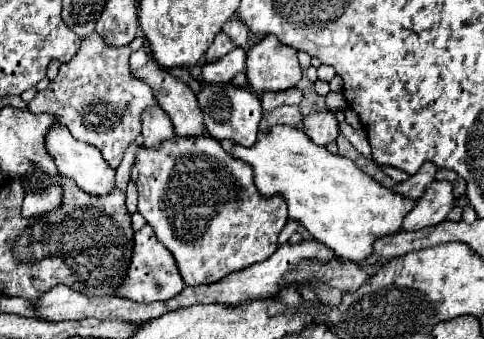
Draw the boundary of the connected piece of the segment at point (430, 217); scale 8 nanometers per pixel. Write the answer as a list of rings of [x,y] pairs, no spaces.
[[[431,181],[425,193],[417,199],[413,209],[403,219],[403,231],[419,231],[423,227],[445,221],[453,209],[453,187],[447,181]]]

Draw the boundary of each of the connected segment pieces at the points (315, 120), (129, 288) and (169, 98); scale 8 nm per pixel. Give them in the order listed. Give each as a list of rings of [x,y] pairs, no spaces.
[[[321,111],[321,113],[311,113],[303,119],[305,133],[311,141],[317,145],[327,145],[329,141],[335,141],[339,135],[339,125],[337,117],[333,111]]]
[[[145,225],[143,229],[139,229],[133,237],[133,255],[125,273],[123,283],[117,287],[115,295],[117,297],[125,297],[131,301],[139,301],[139,303],[151,303],[151,301],[169,301],[175,295],[179,295],[183,291],[185,283],[179,275],[179,269],[175,265],[175,259],[171,255],[171,251],[155,237],[153,229],[149,225]]]
[[[149,59],[149,63],[141,69],[131,69],[131,73],[135,79],[145,81],[153,89],[159,107],[169,115],[173,123],[175,135],[189,137],[205,133],[197,99],[183,81],[169,75],[169,71],[161,69],[153,59]]]

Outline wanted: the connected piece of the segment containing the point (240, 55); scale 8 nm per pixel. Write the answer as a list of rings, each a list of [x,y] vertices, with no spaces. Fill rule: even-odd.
[[[235,47],[221,59],[205,63],[201,75],[205,83],[229,83],[243,69],[245,69],[245,51],[241,47]]]

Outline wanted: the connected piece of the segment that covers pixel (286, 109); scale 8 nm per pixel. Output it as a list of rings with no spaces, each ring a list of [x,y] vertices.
[[[281,105],[281,107],[277,107],[277,109],[263,111],[259,129],[261,129],[261,131],[267,131],[267,129],[271,129],[273,125],[279,125],[279,123],[285,123],[285,125],[299,125],[299,123],[301,123],[299,107]]]

